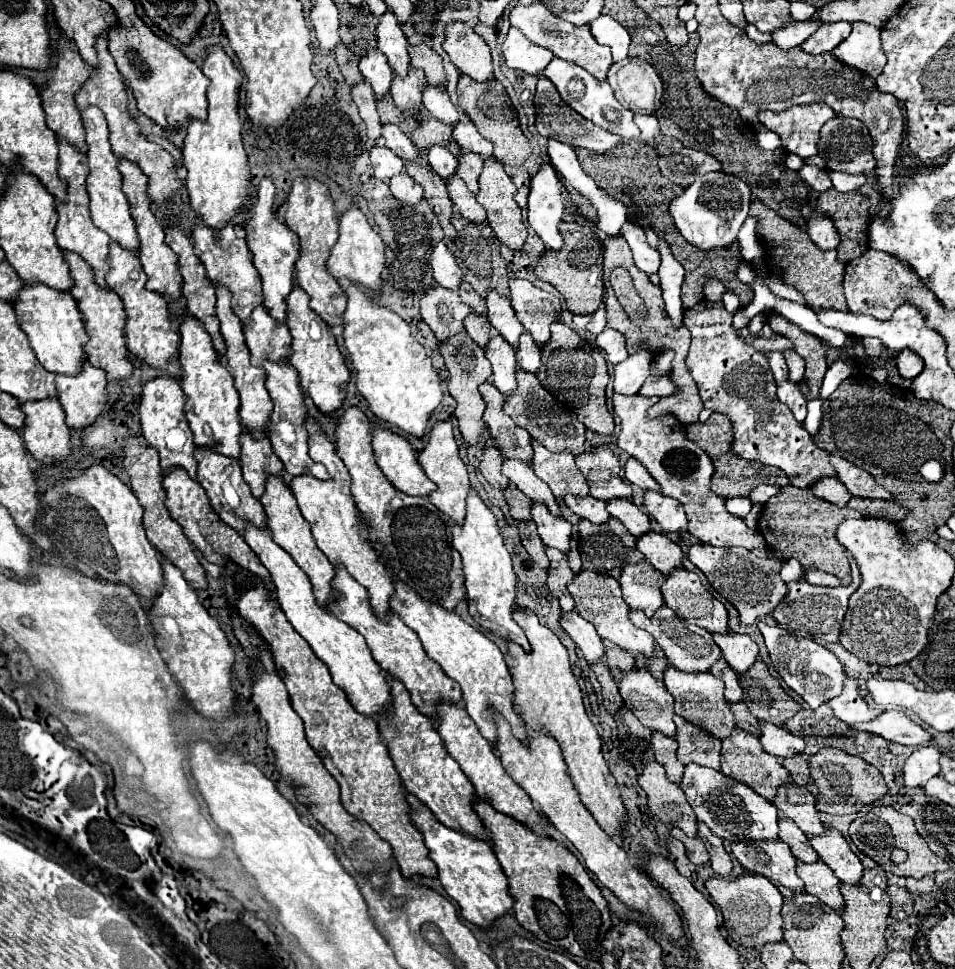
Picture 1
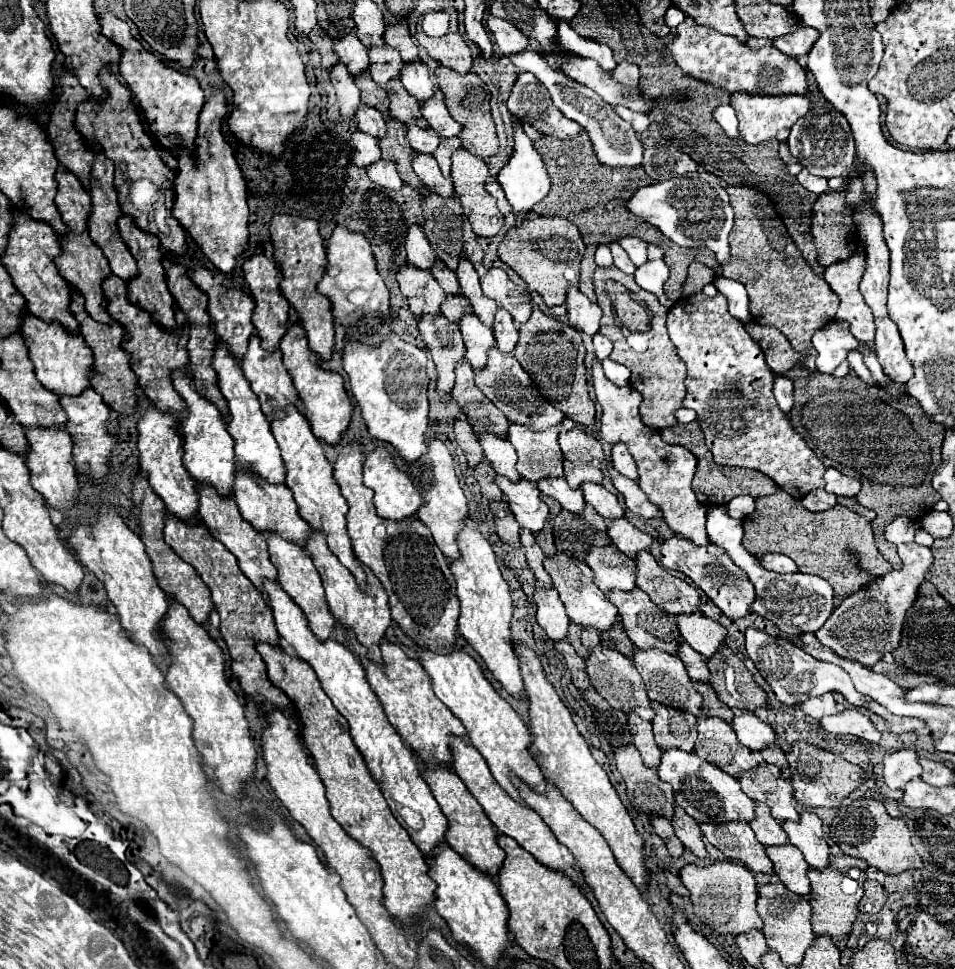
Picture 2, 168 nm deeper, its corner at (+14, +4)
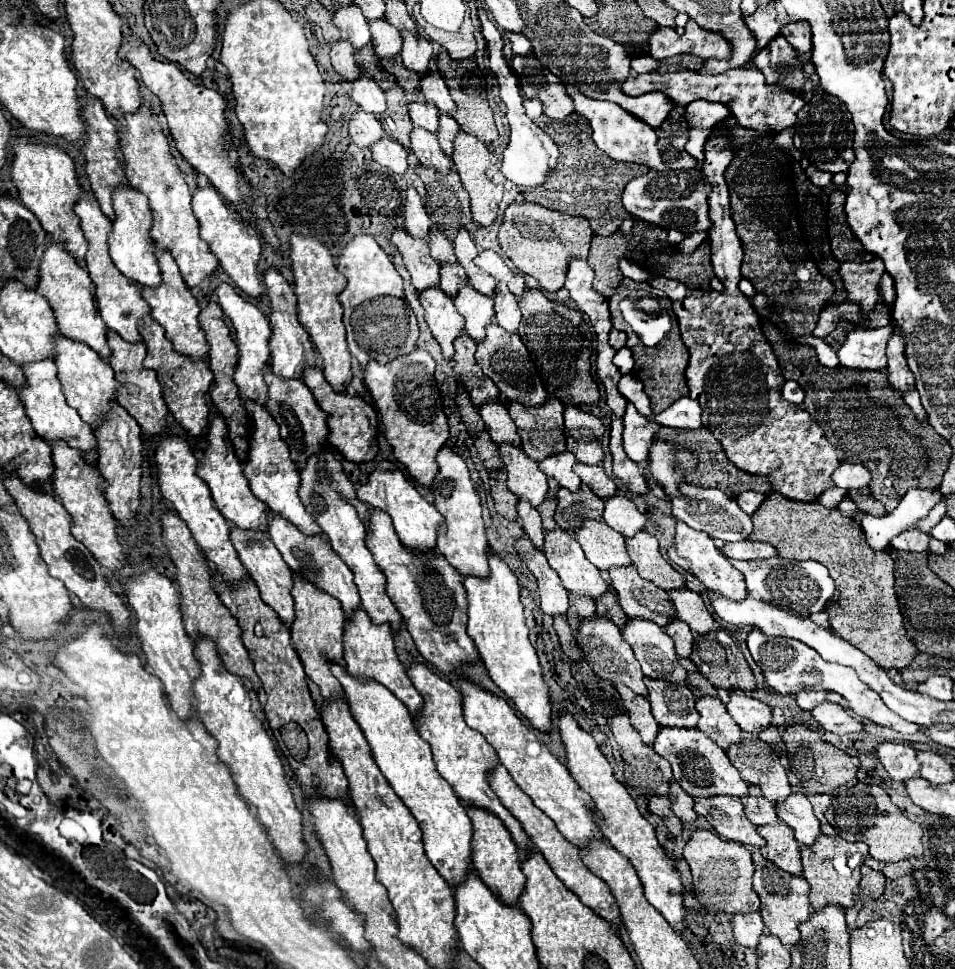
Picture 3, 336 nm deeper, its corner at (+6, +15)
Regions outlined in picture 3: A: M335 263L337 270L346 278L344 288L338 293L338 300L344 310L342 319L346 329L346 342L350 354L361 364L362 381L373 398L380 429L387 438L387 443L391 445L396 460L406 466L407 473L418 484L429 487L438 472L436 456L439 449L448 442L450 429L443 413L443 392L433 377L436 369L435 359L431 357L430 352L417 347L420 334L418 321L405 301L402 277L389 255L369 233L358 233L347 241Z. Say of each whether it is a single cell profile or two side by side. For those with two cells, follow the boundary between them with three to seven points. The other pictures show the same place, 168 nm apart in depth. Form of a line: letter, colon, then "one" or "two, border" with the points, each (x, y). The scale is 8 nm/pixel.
A: two, border (416, 347), (410, 352), (397, 355), (381, 364), (376, 359), (370, 359), (362, 367)

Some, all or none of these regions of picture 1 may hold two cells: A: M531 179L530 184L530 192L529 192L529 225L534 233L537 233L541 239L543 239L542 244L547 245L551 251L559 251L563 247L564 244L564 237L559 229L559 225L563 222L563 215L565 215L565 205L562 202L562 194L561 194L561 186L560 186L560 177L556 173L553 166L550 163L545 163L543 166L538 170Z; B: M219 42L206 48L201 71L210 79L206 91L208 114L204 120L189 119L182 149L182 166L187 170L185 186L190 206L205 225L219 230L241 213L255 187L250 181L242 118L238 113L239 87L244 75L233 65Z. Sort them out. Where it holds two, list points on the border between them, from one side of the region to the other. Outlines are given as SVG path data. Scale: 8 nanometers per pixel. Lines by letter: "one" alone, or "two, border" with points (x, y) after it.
A: one
B: one

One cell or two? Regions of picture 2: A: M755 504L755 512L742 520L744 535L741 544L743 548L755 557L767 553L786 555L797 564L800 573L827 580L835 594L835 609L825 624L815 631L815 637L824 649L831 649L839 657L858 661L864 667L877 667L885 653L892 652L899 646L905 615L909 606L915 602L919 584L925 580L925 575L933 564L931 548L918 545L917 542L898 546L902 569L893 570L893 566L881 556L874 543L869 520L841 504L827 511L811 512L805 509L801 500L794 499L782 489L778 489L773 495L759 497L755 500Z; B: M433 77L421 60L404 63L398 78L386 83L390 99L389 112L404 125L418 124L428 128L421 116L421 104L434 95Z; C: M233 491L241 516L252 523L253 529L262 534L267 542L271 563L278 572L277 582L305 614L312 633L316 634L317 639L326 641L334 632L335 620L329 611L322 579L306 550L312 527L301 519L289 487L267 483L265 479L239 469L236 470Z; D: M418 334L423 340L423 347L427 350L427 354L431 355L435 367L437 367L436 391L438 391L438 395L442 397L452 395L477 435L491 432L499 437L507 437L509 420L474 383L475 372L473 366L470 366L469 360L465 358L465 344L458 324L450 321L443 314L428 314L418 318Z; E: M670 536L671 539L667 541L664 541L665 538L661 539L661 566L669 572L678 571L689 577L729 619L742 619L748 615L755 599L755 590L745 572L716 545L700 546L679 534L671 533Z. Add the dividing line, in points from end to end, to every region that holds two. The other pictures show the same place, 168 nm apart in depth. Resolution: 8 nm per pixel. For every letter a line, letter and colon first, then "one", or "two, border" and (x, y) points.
A: two, border (892, 570), (878, 576), (857, 592), (853, 592), (835, 608)
B: two, border (399, 77), (400, 83), (420, 104)
C: two, border (262, 534), (267, 531), (278, 534), (282, 538), (294, 541), (305, 550)
D: two, border (464, 358), (455, 366), (451, 394)
E: one

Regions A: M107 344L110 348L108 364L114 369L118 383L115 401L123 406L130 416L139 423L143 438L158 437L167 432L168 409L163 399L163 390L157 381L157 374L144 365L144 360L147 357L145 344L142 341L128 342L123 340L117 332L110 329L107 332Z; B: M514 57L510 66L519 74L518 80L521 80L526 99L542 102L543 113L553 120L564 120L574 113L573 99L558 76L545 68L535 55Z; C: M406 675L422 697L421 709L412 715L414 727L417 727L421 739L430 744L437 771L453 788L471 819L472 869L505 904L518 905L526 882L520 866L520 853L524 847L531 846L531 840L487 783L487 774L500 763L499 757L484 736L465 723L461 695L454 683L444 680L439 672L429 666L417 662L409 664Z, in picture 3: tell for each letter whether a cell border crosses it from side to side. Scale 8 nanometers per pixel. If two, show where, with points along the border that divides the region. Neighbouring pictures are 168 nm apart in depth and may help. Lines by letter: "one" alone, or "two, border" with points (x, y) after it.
A: one
B: one
C: two, border (464, 805), (485, 807), (492, 811), (506, 827), (513, 842), (520, 850)

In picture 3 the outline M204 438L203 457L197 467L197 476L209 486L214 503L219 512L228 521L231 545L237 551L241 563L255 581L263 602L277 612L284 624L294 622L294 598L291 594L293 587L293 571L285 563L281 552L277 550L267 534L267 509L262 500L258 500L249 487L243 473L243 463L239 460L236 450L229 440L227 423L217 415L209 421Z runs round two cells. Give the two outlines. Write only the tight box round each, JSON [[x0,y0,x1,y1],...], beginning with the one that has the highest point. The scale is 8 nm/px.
[[197,415,268,531],[228,523,295,625]]

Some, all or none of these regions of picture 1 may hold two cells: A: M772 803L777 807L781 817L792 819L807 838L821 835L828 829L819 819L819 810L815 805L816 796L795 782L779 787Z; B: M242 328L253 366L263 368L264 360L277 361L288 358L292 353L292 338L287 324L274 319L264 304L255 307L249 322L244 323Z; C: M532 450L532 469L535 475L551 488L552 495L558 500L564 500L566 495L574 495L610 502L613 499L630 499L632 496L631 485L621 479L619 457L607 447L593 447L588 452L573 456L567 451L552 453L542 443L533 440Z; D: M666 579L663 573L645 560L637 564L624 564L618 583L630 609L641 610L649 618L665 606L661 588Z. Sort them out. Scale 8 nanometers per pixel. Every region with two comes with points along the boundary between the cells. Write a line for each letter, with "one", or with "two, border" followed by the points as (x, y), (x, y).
A: one
B: one
C: two, border (575, 456), (575, 464), (588, 485), (590, 495)
D: one

